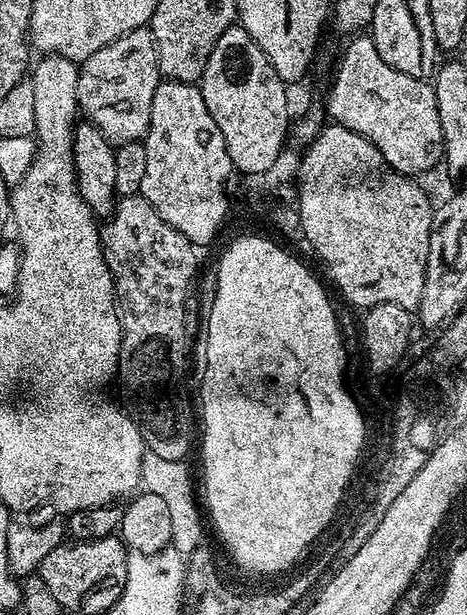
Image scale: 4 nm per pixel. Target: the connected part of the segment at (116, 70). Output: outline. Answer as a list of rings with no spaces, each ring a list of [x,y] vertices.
[[[149,27],[137,28],[96,50],[86,60],[81,61],[78,70],[78,107],[81,115],[89,123],[104,134],[110,143],[117,146],[133,140],[145,141],[146,131],[150,128],[152,114],[152,94],[156,94],[156,86],[160,82],[158,63],[156,62],[156,46]]]

